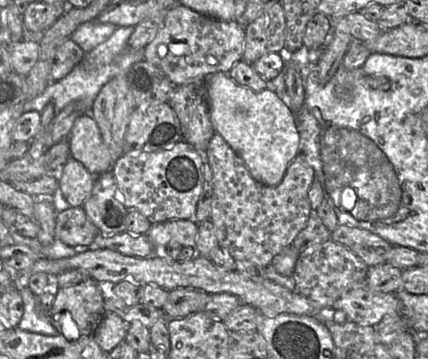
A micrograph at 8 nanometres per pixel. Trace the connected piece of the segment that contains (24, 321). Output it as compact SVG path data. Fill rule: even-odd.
M17 278L15 285L24 303L24 313L17 328L46 336L58 335L57 329L48 320L46 312L41 309L38 297L28 287L27 279Z

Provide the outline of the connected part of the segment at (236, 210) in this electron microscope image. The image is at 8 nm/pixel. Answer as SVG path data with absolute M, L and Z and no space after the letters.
M215 133L211 138L207 154L213 172L210 220L219 245L225 247L235 260L248 260L262 267L270 265L275 255L292 244L312 213L308 190L315 179L314 169L300 152L288 165L282 181L276 186L268 186L253 178L243 159L219 133Z

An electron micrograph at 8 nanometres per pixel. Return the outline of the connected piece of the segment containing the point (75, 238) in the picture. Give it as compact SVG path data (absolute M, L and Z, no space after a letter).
M83 206L70 207L58 212L55 219L55 235L69 246L88 246L100 233L90 221Z

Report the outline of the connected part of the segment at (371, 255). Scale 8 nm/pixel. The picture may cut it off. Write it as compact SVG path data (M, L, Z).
M338 225L331 232L331 239L353 252L367 266L387 263L393 245L369 230Z

